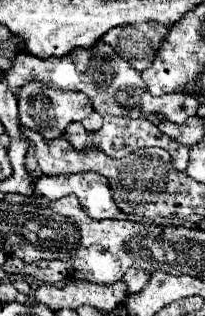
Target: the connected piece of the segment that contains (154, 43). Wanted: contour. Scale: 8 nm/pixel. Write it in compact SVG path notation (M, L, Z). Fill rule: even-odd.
M145 21L135 25L113 27L111 31L107 31L107 35L103 35L101 41L113 45L117 55L123 55L123 59L131 61L131 65L137 71L143 71L155 57L165 33L167 33L165 25Z

